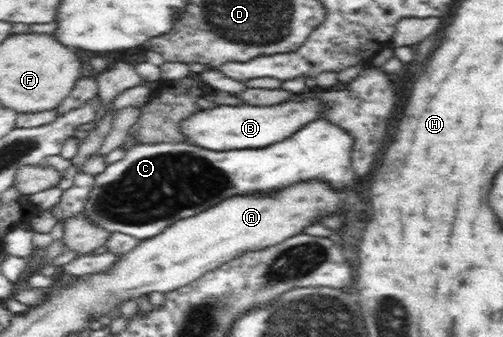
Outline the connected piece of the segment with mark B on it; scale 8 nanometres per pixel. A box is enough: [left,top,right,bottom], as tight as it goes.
[180,102,316,151]

